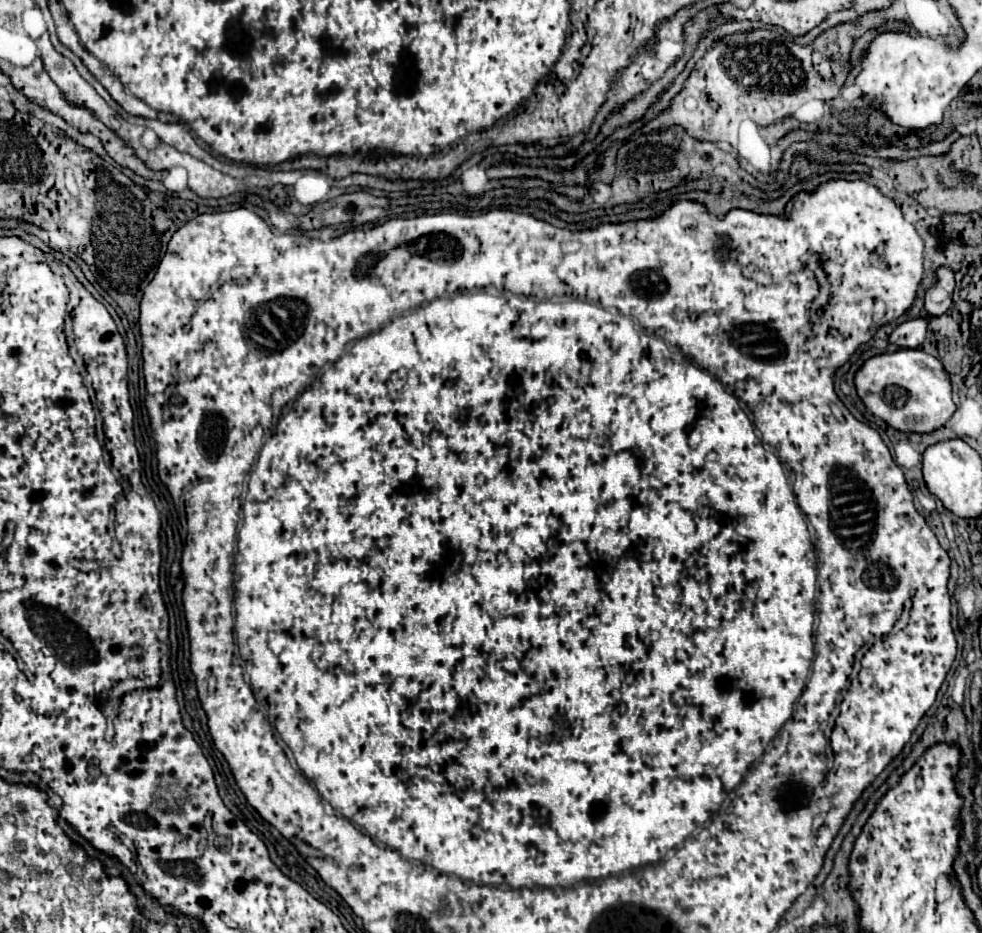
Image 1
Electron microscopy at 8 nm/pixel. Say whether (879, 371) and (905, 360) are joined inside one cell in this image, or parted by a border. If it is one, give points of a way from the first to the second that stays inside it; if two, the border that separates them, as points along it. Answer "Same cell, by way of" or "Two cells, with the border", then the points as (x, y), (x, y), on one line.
Same cell, by way of (901, 372)

